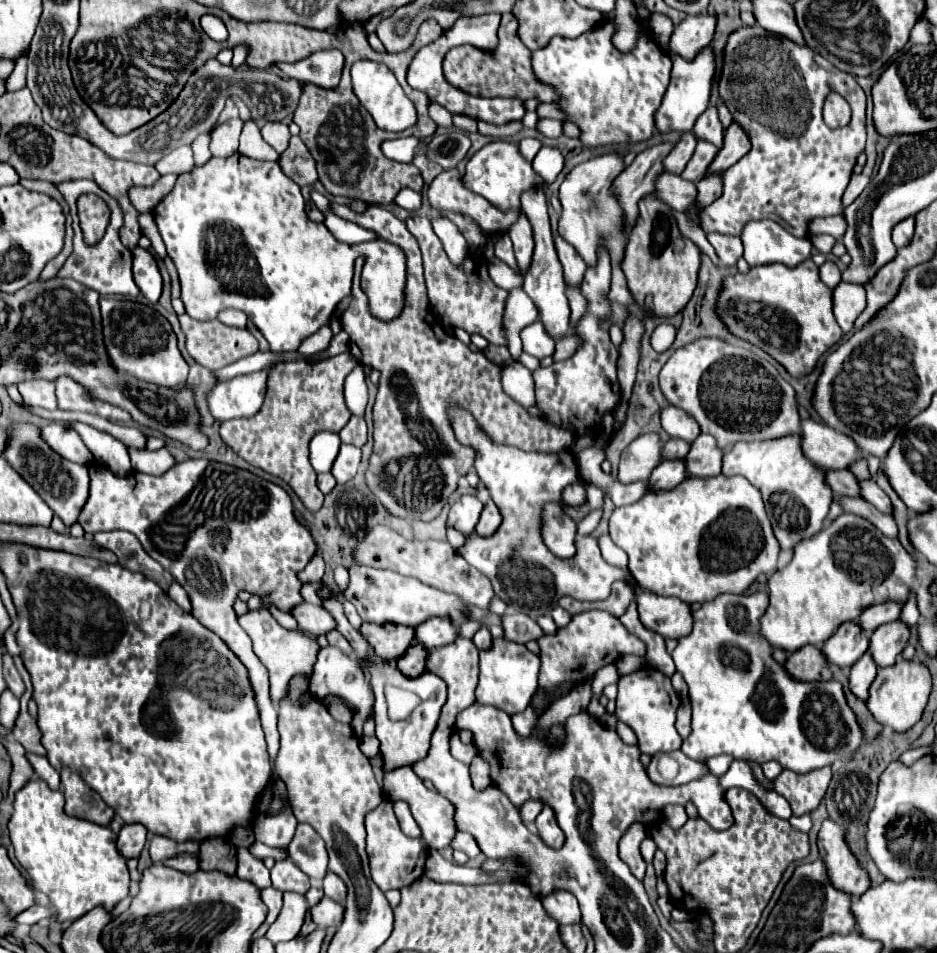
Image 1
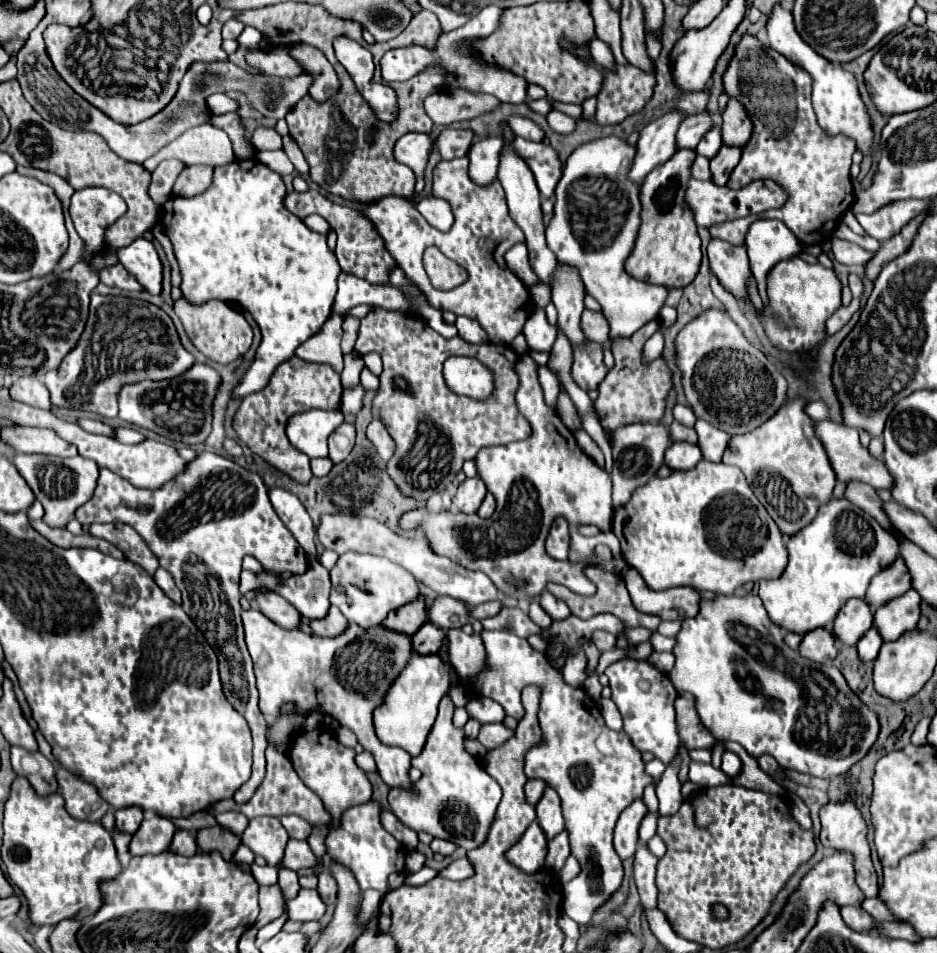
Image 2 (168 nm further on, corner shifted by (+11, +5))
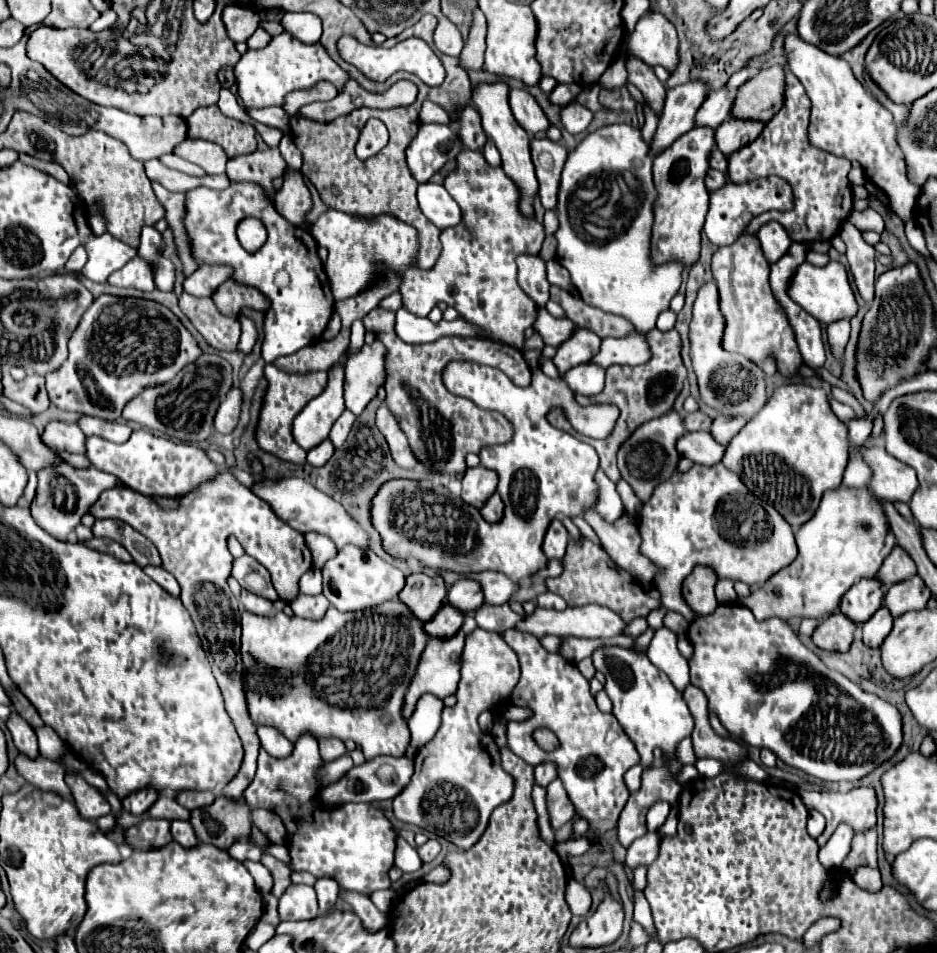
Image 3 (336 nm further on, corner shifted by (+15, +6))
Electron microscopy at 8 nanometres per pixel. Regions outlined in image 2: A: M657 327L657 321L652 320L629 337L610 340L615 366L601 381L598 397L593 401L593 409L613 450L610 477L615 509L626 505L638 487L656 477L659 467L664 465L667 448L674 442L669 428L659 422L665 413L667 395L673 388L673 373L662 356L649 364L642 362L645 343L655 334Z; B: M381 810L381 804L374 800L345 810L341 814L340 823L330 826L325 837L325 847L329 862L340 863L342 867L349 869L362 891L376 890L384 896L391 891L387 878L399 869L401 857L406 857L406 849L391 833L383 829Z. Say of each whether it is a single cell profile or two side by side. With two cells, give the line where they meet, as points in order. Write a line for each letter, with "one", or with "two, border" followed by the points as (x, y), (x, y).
A: two, border (658, 422), (632, 422), (619, 426), (609, 438)
B: one

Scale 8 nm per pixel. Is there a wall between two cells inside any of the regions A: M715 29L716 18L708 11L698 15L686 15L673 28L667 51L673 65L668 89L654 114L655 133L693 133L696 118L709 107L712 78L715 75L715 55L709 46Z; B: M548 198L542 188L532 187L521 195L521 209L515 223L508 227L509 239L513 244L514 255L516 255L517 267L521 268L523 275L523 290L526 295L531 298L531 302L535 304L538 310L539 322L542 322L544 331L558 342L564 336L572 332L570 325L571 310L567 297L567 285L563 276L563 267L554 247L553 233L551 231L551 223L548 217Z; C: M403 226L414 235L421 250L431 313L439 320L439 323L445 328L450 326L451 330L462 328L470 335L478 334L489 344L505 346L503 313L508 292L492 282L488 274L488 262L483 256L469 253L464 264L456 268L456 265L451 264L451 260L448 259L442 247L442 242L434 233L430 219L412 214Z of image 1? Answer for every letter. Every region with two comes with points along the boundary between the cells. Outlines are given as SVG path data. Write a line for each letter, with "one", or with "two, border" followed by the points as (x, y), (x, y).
A: two, border (708, 47), (704, 47), (691, 60), (684, 59), (680, 55), (671, 55)
B: two, border (520, 211), (531, 225), (533, 240), (531, 262), (522, 274)
C: one

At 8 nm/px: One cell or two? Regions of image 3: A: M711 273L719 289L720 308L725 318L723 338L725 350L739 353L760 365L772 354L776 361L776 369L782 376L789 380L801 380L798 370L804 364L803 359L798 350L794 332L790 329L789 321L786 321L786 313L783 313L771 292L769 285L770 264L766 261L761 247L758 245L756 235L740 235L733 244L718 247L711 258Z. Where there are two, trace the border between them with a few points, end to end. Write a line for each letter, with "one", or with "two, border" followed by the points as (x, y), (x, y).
A: one

